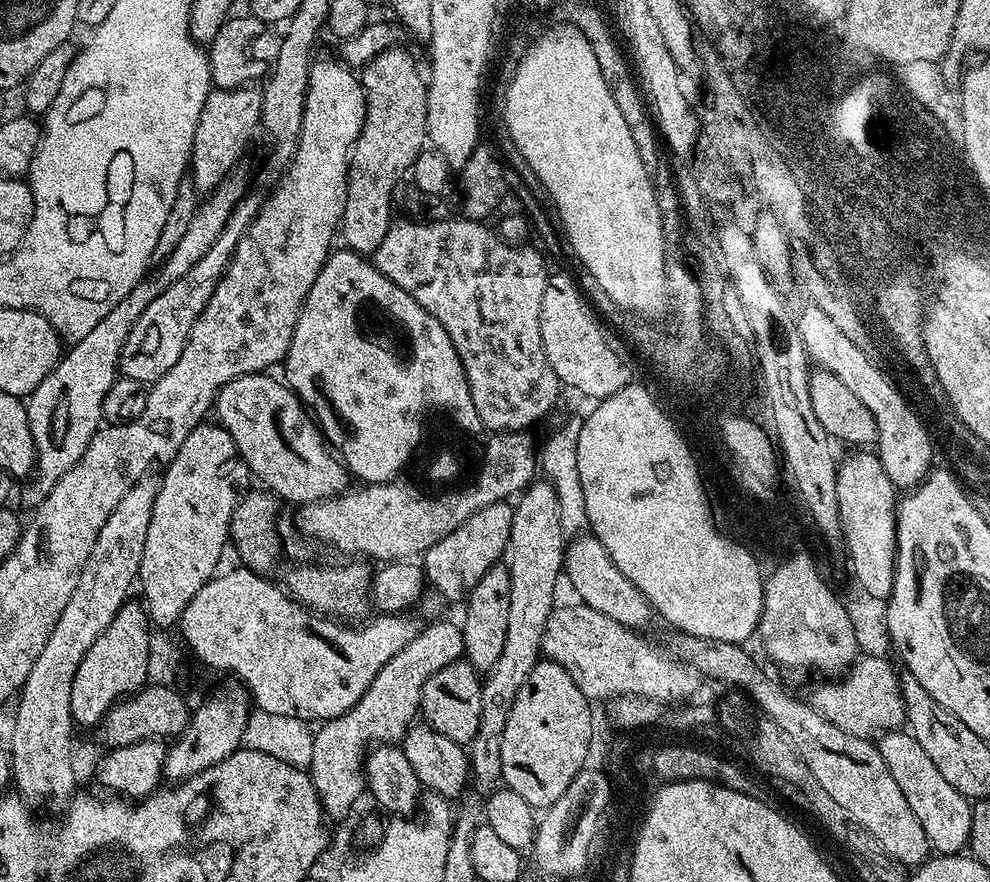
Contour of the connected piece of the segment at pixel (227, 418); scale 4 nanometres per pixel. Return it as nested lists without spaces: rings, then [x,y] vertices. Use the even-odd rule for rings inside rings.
[[[252,373],[250,375],[239,376],[238,379],[232,379],[230,383],[224,384],[223,387],[218,391],[214,400],[214,412],[217,412],[217,419],[219,423],[227,429],[231,435],[232,440],[235,443],[237,455],[246,462],[247,466],[250,468],[251,472],[256,474],[257,478],[263,483],[263,487],[266,487],[275,497],[278,497],[281,501],[282,499],[288,502],[294,502],[296,504],[309,504],[313,505],[323,499],[328,499],[333,495],[337,489],[336,487],[340,484],[340,468],[341,465],[324,450],[324,442],[322,440],[322,434],[318,430],[315,422],[312,420],[311,416],[308,414],[308,408],[304,404],[298,404],[297,400],[292,397],[295,396],[293,391],[288,388],[285,383],[282,383],[279,379],[274,380],[272,375],[267,373]]]

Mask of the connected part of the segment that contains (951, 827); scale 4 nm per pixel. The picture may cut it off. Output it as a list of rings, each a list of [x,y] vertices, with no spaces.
[[[906,735],[898,736],[879,747],[879,752],[885,758],[885,764],[890,773],[898,782],[902,795],[906,798],[907,805],[914,812],[918,822],[929,840],[929,845],[939,855],[957,855],[966,847],[970,832],[970,818],[972,817],[972,804],[967,796],[958,794],[942,773],[934,767],[934,762],[926,755],[926,750],[918,746],[915,738]]]

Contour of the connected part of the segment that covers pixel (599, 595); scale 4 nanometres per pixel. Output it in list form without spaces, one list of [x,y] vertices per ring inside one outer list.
[[[588,536],[582,542],[576,542],[566,552],[566,578],[572,582],[572,588],[577,592],[579,603],[585,604],[590,610],[598,610],[598,614],[606,614],[606,618],[614,618],[622,626],[633,630],[645,630],[654,621],[654,609],[642,590],[614,566],[608,557],[607,550],[596,541],[595,537]]]

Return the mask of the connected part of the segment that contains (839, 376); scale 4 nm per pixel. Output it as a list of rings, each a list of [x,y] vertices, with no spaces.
[[[808,308],[808,312],[804,312],[804,320],[800,320],[800,330],[796,336],[799,342],[804,343],[809,358],[818,367],[825,368],[829,377],[836,376],[835,383],[854,394],[856,401],[870,410],[870,414],[874,414],[880,431],[878,455],[890,482],[900,490],[908,490],[919,484],[933,467],[932,440],[928,437],[923,422],[904,401],[903,394],[884,377],[885,369],[870,362],[831,320],[824,320],[816,308]]]

